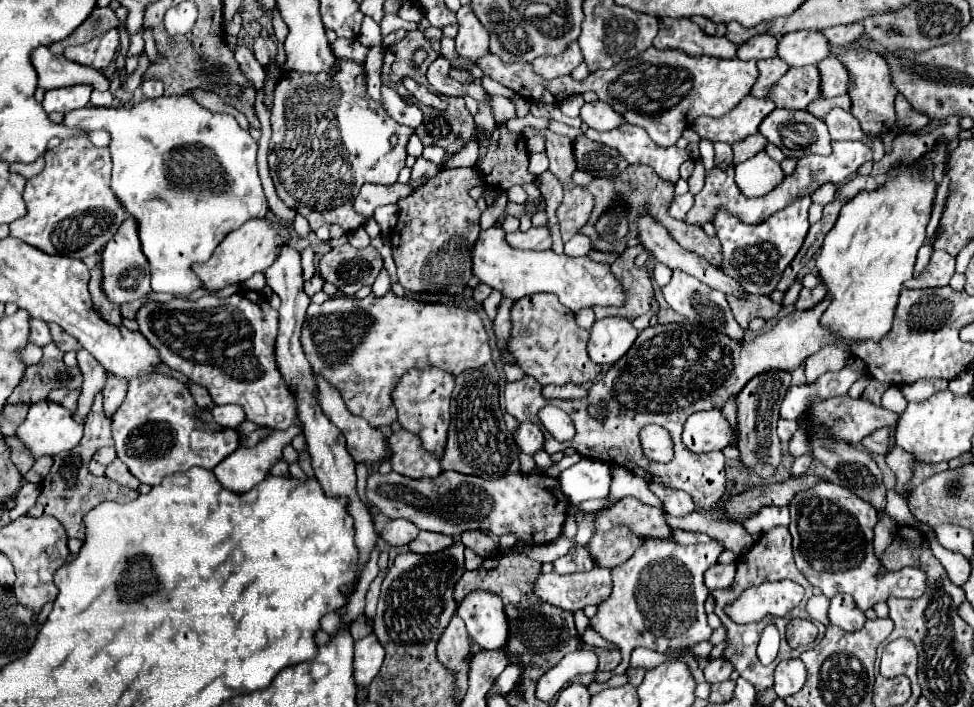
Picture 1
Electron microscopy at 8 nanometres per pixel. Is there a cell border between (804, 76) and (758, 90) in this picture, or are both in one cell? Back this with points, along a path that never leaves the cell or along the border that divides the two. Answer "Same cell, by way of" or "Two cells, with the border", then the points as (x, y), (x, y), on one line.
Two cells, with the border (767, 97), (769, 91), (773, 88), (773, 85), (775, 85), (775, 83), (779, 81), (781, 77), (783, 77), (783, 75), (790, 69), (790, 67)

